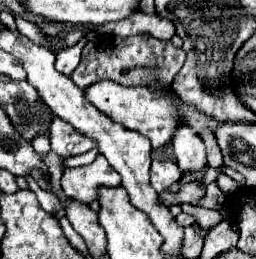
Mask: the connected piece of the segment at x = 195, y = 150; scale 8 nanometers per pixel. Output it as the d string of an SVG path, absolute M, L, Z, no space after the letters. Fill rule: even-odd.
M178 129L172 141L176 163L184 173L198 173L206 167L206 151L200 137L192 129Z

